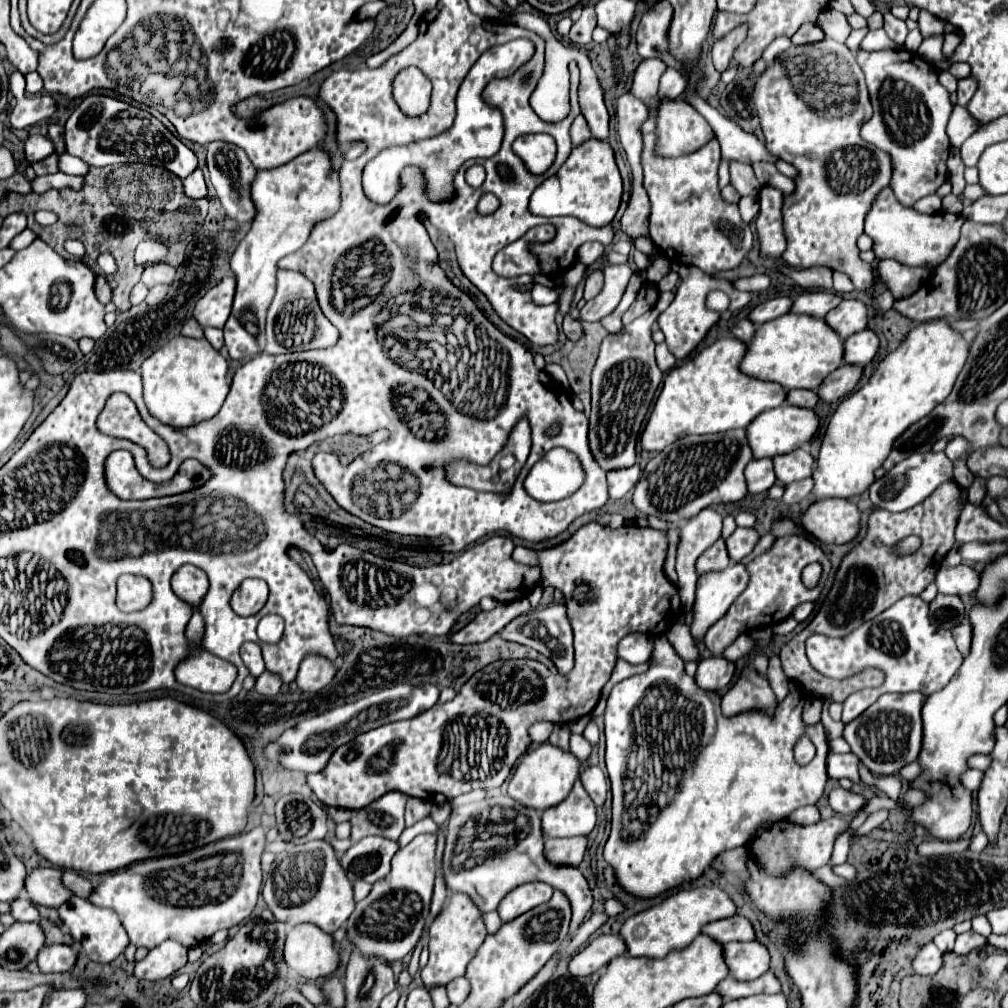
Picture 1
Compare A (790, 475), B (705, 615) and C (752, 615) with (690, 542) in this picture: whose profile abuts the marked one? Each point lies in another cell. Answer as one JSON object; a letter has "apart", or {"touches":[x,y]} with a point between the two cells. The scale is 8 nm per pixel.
{"A":"apart","B":{"touches":[694,592]},"C":"apart"}

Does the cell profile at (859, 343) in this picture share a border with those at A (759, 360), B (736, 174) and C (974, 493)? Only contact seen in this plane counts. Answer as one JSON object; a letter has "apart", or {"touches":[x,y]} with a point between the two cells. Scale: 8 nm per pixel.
{"A":{"touches":[843,351]},"B":"apart","C":"apart"}

